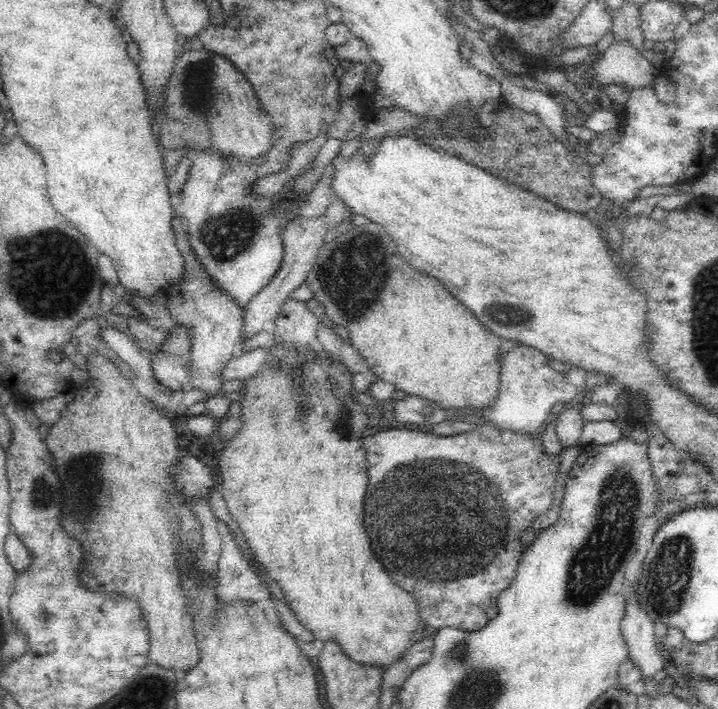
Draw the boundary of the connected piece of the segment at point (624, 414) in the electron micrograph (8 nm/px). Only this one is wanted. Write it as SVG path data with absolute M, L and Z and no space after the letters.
M621 387L617 389L613 404L616 418L612 421L620 428L620 438L638 443L647 443L652 438L648 427L654 428L656 424L650 419L648 401L637 392L630 392Z

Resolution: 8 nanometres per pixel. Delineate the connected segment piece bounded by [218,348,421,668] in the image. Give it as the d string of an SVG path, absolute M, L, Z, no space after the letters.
M317 348L316 361L301 365L302 381L304 381L302 389L304 394L308 394L308 408L310 408L306 420L298 420L300 418L300 412L298 412L300 394L298 394L298 389L296 389L295 380L291 378L291 371L295 369L284 370L284 368L280 368L280 370L277 370L275 364L265 369L264 372L250 377L248 382L246 382L246 386L244 386L244 398L242 398L241 402L241 429L233 439L230 439L225 444L222 454L220 454L218 488L225 498L229 513L232 515L233 520L238 523L246 543L252 550L253 556L266 569L266 572L270 574L270 578L273 578L279 584L286 604L294 612L298 622L311 632L314 639L320 640L323 643L336 641L340 645L342 653L346 653L346 657L360 665L389 667L394 664L392 663L394 660L400 661L409 651L410 645L413 642L410 636L418 630L421 618L417 611L416 599L391 580L386 569L376 558L374 551L371 549L370 539L365 532L363 520L360 520L360 518L363 518L362 502L364 502L366 486L368 486L366 451L362 448L364 437L362 432L373 422L373 417L366 412L363 405L357 404L350 399L352 378L348 367L344 367L340 361L336 361L326 351Z

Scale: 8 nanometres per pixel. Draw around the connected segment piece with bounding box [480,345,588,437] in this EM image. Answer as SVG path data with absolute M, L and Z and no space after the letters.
M526 345L503 353L499 395L494 406L482 412L481 422L492 424L498 430L514 431L528 437L540 436L554 417L550 414L552 407L557 402L564 404L574 400L578 392L584 390L588 375L588 371L579 366L571 366L567 372L555 372L546 363L546 357L543 352Z

